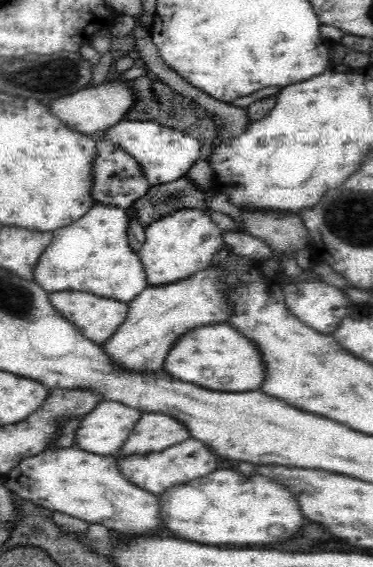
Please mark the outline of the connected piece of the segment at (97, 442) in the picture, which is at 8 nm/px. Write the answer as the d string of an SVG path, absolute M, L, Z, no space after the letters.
M99 402L99 406L83 416L81 426L75 430L75 446L99 456L119 456L121 446L127 442L137 426L141 410L129 408L123 402Z

